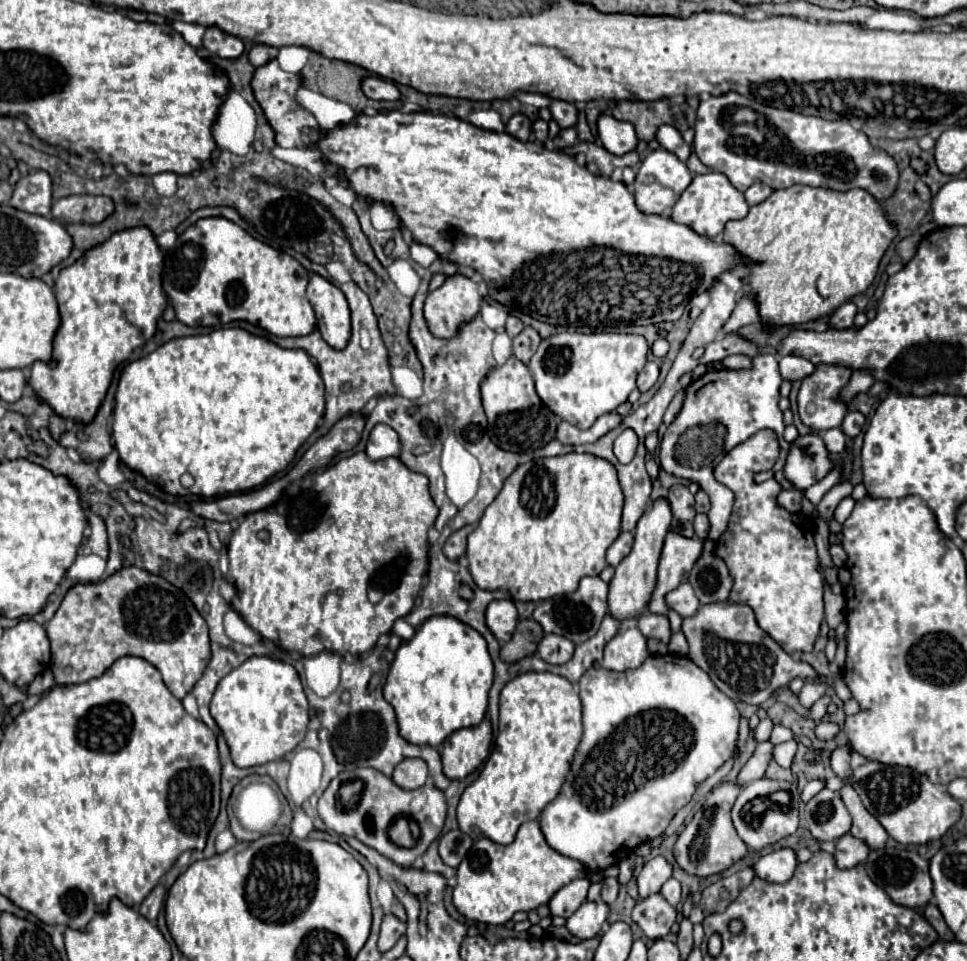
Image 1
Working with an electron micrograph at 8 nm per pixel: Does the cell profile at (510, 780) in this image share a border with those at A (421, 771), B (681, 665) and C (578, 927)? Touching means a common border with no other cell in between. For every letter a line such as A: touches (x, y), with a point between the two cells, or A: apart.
A: apart
B: touches (573, 754)
C: apart

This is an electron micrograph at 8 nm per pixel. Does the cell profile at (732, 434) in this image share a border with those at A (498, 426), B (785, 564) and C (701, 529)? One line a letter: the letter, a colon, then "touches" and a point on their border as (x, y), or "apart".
A: apart
B: touches (753, 476)
C: touches (709, 525)

